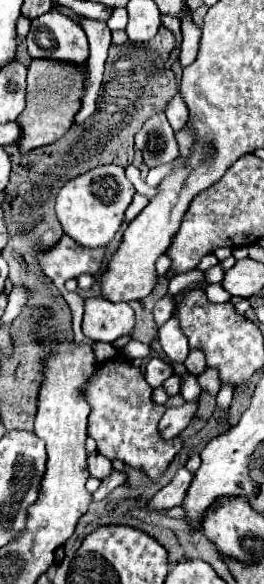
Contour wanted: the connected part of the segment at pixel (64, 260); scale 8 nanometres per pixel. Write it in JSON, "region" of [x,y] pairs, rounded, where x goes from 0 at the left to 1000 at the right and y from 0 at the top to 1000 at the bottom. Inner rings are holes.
{"region":[[[242,401],[220,421],[205,421],[167,435],[144,435],[144,445],[167,469],[189,473],[205,486],[235,497],[258,476],[295,476],[303,469],[364,469],[386,455],[394,435],[402,425],[364,425],[364,428],[311,425]]]}

